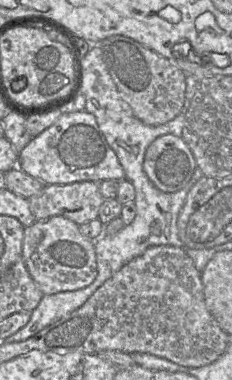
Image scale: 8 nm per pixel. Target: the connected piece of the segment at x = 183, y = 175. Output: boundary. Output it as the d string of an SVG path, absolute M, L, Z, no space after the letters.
M171 134L156 138L144 156L144 172L156 188L166 193L183 188L196 168L196 160L183 138Z

